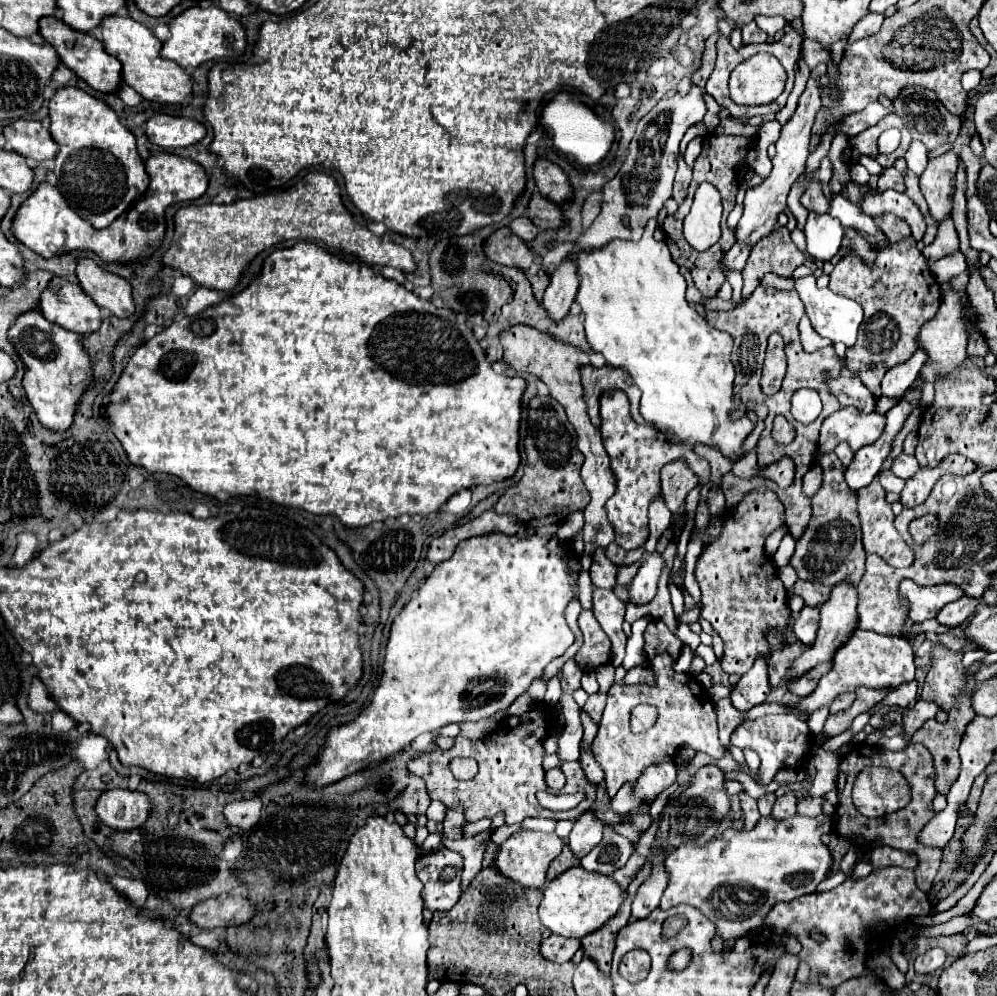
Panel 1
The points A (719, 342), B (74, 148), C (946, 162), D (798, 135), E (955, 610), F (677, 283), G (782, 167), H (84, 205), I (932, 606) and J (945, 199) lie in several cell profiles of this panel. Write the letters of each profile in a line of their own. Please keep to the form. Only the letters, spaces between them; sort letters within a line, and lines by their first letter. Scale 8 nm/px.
A F
B H
C J
D G
E
I

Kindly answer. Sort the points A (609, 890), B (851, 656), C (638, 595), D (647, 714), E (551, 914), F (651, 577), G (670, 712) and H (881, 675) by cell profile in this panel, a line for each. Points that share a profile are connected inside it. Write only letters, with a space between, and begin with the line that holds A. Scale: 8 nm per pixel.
A E
B H
C F
D
G

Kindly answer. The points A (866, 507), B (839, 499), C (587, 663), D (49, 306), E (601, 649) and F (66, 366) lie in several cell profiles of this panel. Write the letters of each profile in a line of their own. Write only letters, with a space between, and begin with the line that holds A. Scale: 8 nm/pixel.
A
B
C E
D
F

